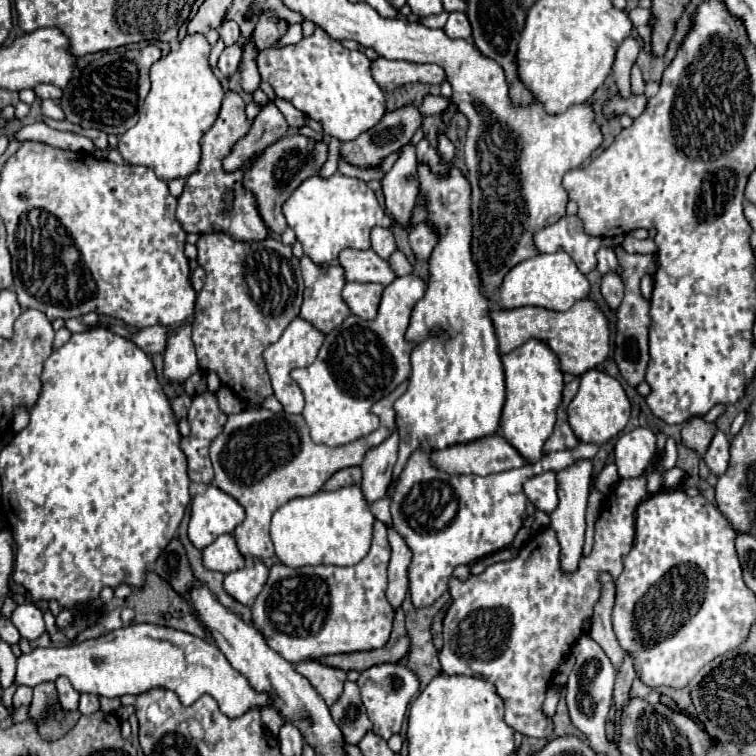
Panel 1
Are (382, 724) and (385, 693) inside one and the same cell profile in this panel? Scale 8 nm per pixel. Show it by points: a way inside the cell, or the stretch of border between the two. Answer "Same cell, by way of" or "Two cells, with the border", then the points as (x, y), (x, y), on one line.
Same cell, by way of (382, 698)

